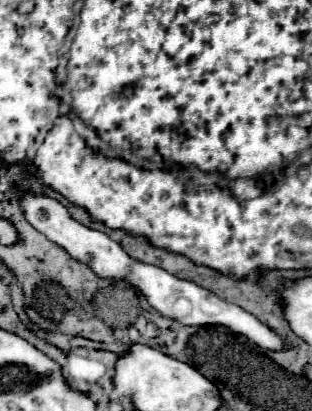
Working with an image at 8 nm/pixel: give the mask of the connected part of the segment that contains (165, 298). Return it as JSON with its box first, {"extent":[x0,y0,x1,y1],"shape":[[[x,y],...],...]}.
{"extent":[19,192,285,352],"shape":[[[25,192],[25,194],[21,194],[19,202],[23,206],[27,222],[35,230],[39,230],[43,236],[47,236],[53,244],[61,246],[73,260],[87,264],[99,278],[125,280],[131,286],[135,286],[147,298],[147,302],[157,312],[161,312],[163,316],[167,316],[171,320],[177,320],[183,326],[225,326],[233,334],[241,334],[241,336],[249,338],[251,342],[255,342],[263,350],[279,352],[279,350],[285,348],[285,340],[279,334],[275,334],[267,324],[263,324],[259,318],[255,318],[253,314],[245,312],[243,308],[239,308],[235,304],[229,304],[229,302],[221,300],[219,296],[215,296],[213,292],[197,286],[195,282],[181,280],[181,278],[165,272],[159,266],[143,264],[143,262],[127,256],[125,250],[115,240],[111,240],[107,234],[85,228],[77,220],[73,220],[69,216],[67,208],[63,204],[59,204],[57,200]]]}

